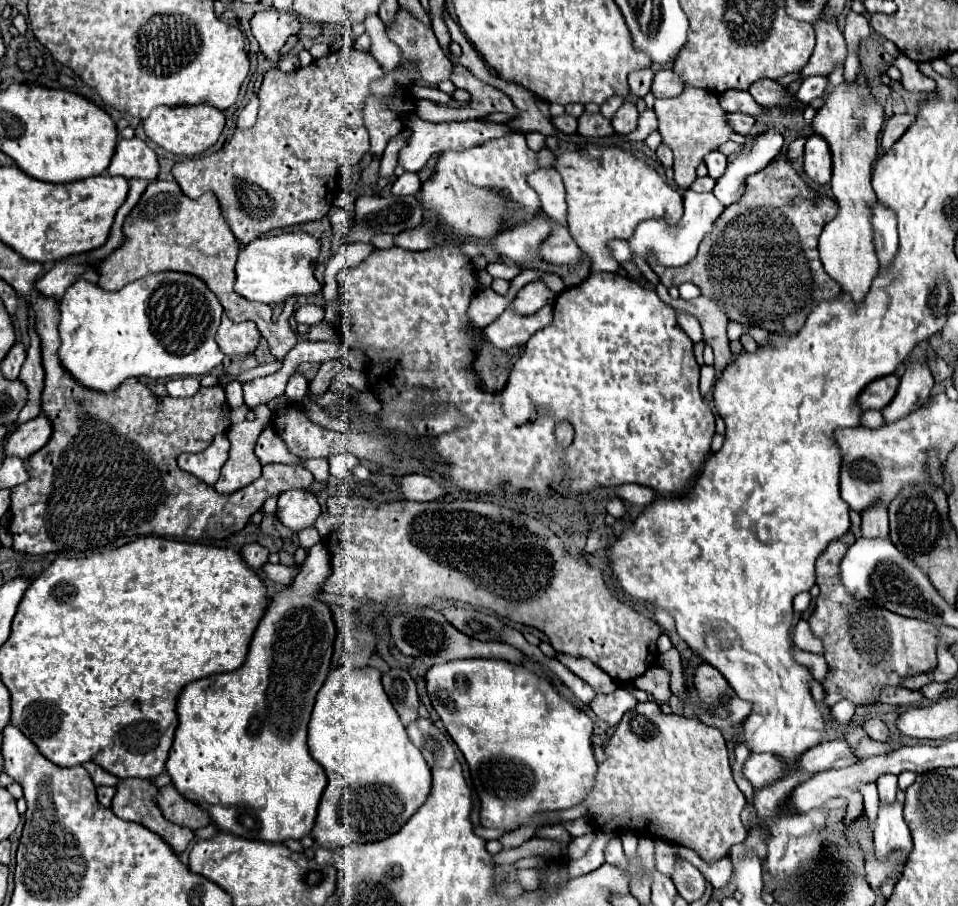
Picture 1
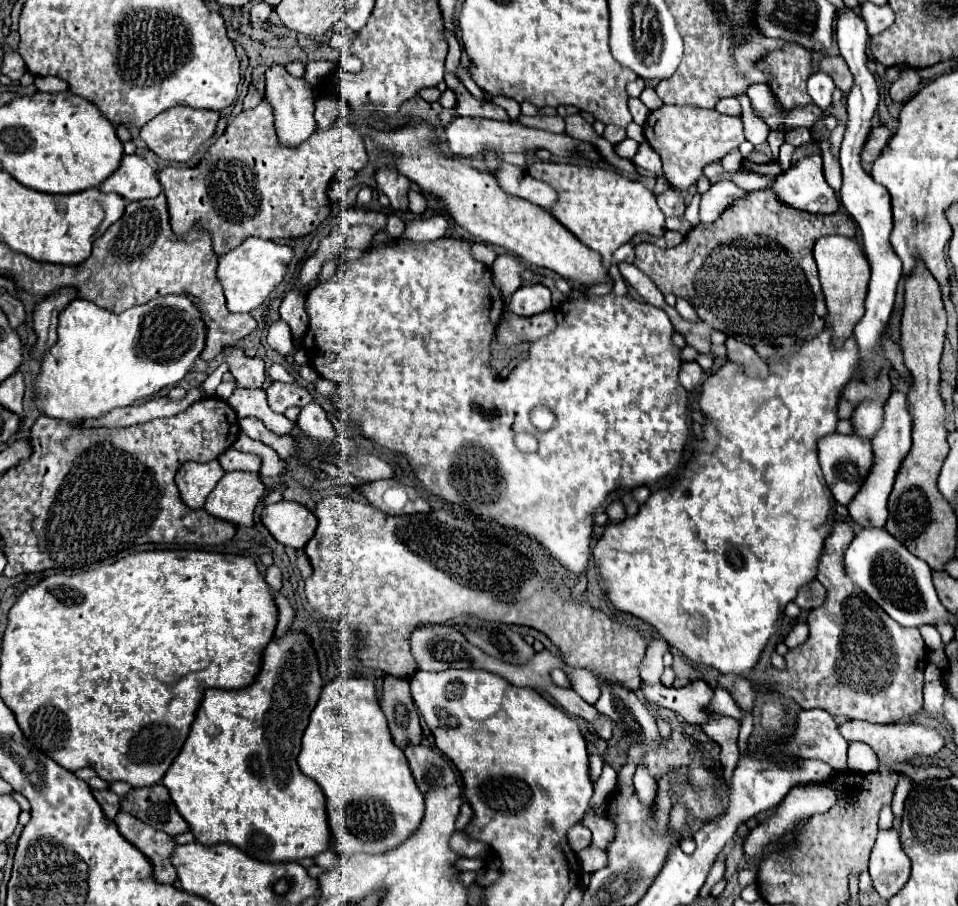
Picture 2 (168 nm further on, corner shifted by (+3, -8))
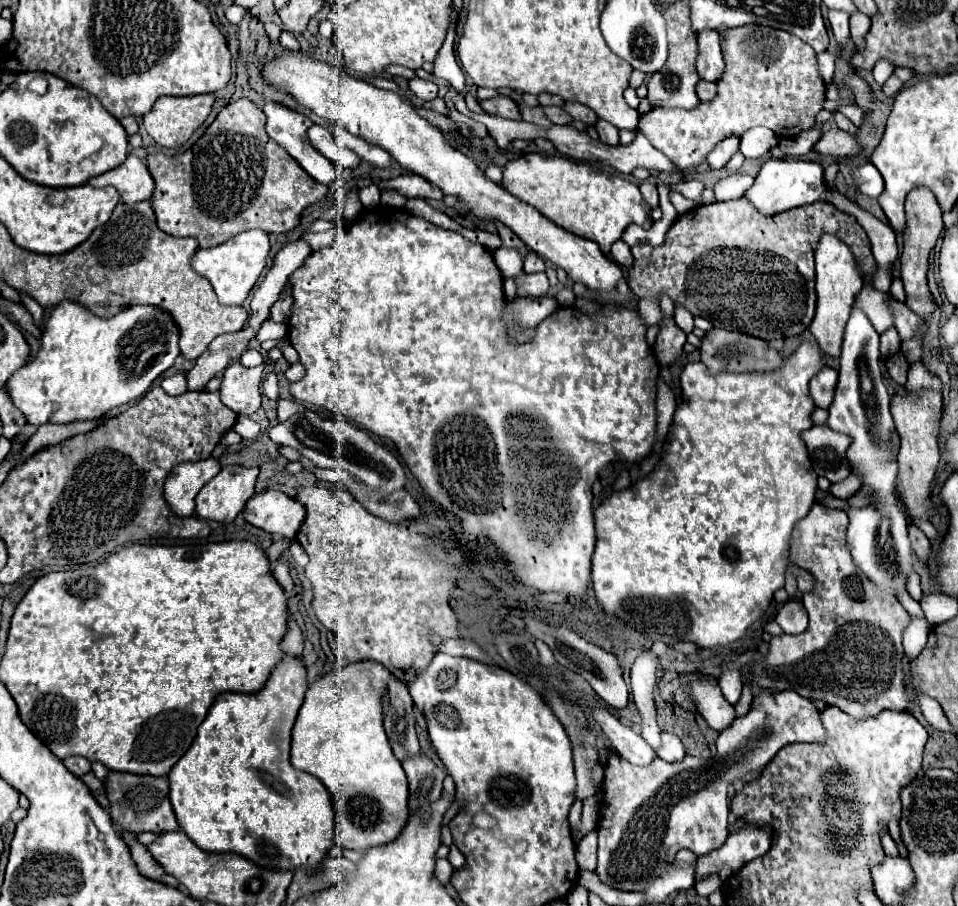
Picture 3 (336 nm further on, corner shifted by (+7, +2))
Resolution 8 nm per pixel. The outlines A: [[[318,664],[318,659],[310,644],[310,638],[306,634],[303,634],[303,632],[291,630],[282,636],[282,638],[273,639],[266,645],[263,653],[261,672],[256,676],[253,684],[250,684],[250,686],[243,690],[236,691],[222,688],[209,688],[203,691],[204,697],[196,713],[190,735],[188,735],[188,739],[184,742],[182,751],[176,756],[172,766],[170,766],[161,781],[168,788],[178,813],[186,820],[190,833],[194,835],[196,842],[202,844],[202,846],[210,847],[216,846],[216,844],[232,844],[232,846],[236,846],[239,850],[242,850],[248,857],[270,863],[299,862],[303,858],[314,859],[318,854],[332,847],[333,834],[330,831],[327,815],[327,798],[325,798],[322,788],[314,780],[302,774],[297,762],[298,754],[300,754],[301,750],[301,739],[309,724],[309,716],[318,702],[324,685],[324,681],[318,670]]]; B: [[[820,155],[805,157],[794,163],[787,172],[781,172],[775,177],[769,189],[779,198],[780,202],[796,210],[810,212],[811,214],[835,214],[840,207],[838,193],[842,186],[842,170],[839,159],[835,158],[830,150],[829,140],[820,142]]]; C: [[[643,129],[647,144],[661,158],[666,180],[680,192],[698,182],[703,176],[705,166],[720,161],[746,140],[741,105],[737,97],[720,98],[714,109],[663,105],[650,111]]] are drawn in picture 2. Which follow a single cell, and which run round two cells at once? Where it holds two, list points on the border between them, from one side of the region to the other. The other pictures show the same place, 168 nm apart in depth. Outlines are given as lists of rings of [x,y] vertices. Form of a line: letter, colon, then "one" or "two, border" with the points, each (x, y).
A: one
B: two, border (820, 154), (825, 181), (837, 193)
C: two, border (712, 109), (725, 114), (740, 115)

